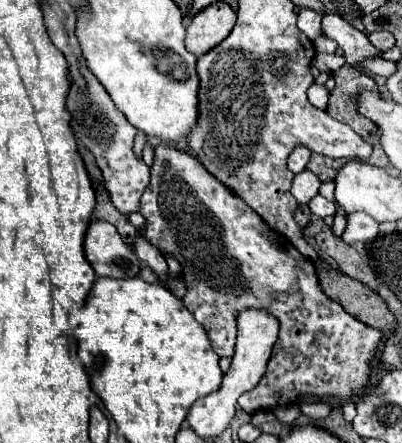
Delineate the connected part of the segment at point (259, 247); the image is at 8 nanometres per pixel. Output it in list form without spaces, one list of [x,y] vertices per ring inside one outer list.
[[[160,145],[156,147],[154,151],[154,165],[150,169],[150,185],[146,187],[142,199],[140,199],[140,215],[146,219],[146,225],[138,227],[138,233],[148,241],[152,243],[154,247],[158,247],[160,253],[166,253],[166,255],[172,255],[180,267],[182,267],[182,279],[186,283],[186,295],[182,297],[182,303],[184,307],[194,315],[194,319],[206,329],[210,341],[212,341],[212,349],[216,351],[218,357],[228,357],[232,355],[234,351],[234,335],[236,335],[236,315],[244,309],[262,309],[270,315],[274,315],[278,321],[280,321],[280,335],[278,335],[278,341],[274,343],[274,349],[272,349],[272,357],[268,361],[268,373],[266,377],[262,377],[262,385],[256,387],[256,391],[248,391],[248,395],[240,397],[240,407],[248,413],[248,415],[254,415],[258,411],[272,411],[274,407],[288,407],[292,403],[296,403],[300,397],[304,395],[314,395],[314,397],[338,397],[340,401],[356,401],[356,397],[360,397],[364,391],[368,391],[370,387],[370,373],[372,373],[372,361],[378,353],[378,343],[382,339],[382,333],[374,327],[368,327],[366,323],[362,323],[360,319],[352,317],[350,313],[344,311],[344,307],[330,299],[328,295],[324,295],[320,283],[318,283],[318,277],[316,277],[316,271],[314,271],[314,265],[308,257],[304,257],[284,235],[280,235],[278,231],[272,231],[262,219],[260,215],[256,215],[256,211],[252,211],[238,195],[232,195],[232,191],[228,191],[226,185],[222,185],[214,175],[210,175],[202,163],[196,159],[196,157],[190,157],[188,153],[180,151],[180,149],[174,149],[174,147],[168,147],[168,145]]]

